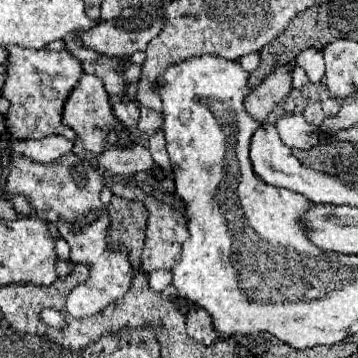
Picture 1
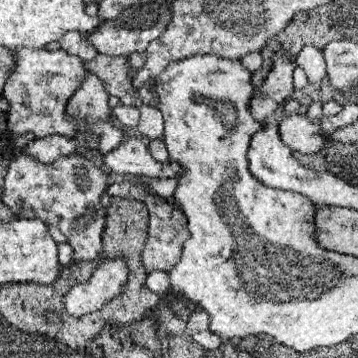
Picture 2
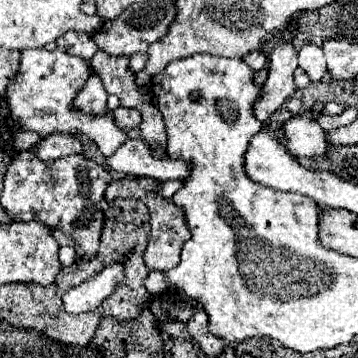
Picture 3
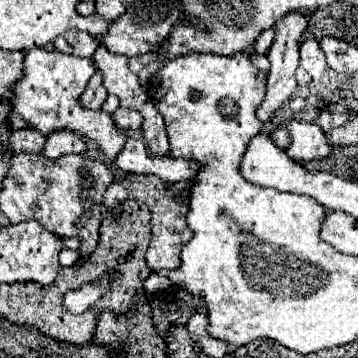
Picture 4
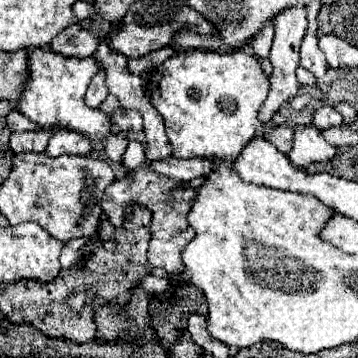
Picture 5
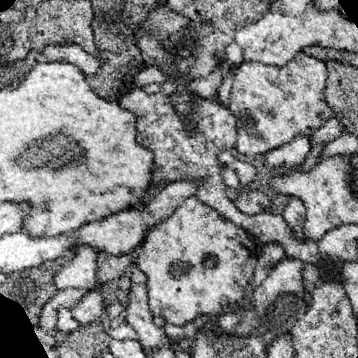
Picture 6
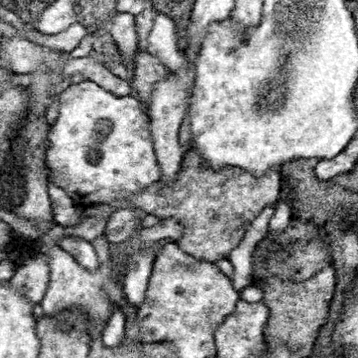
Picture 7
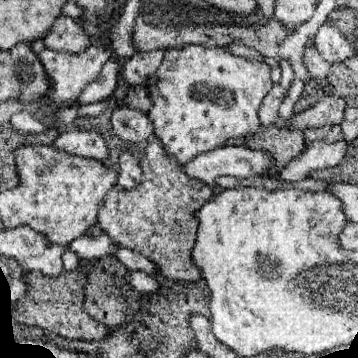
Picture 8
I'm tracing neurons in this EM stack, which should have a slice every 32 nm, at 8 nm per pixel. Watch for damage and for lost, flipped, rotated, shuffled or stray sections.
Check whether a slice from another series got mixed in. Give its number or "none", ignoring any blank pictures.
none

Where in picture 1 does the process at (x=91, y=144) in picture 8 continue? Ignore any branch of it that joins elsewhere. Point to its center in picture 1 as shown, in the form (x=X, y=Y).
(x=41, y=151)

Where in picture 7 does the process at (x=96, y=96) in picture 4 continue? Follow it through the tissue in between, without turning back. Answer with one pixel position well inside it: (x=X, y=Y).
(x=83, y=251)

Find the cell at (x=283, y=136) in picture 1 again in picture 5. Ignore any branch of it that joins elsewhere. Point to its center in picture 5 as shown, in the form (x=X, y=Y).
(x=309, y=146)

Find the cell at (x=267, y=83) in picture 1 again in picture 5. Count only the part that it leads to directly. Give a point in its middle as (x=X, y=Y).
(x=290, y=28)

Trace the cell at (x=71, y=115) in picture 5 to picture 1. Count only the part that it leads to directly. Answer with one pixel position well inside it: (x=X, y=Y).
(x=39, y=82)

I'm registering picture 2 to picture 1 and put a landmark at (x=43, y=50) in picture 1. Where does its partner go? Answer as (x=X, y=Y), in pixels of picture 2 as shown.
(x=43, y=50)

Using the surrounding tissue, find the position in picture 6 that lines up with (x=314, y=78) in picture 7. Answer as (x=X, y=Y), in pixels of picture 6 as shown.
(x=19, y=126)

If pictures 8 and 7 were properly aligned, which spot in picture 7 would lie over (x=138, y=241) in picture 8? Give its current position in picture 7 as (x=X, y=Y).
(x=238, y=224)

